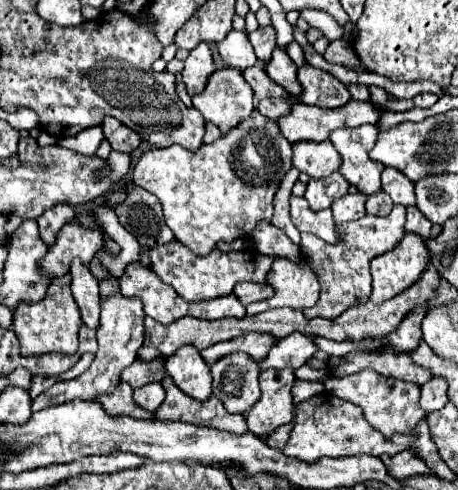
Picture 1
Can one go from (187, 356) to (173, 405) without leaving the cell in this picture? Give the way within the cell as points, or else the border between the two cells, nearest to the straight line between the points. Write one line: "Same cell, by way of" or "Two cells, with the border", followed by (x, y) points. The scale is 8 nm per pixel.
Two cells, with the border (167, 374), (172, 377), (174, 383), (184, 393), (187, 393), (187, 396), (194, 397), (195, 400), (205, 401), (212, 395)

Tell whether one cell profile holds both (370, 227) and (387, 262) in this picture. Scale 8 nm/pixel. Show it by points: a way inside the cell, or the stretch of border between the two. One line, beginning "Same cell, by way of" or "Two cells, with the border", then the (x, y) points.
Two cells, with the border (369, 300), (373, 281), (370, 269), (372, 259), (396, 247), (399, 240), (404, 237), (405, 232)

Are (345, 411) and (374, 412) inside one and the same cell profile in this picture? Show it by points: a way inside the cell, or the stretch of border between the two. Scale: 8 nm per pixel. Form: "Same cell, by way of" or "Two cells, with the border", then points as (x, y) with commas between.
Two cells, with the border (325, 392), (361, 407), (366, 421), (387, 438), (392, 438), (397, 434), (410, 436), (422, 421), (427, 420)

